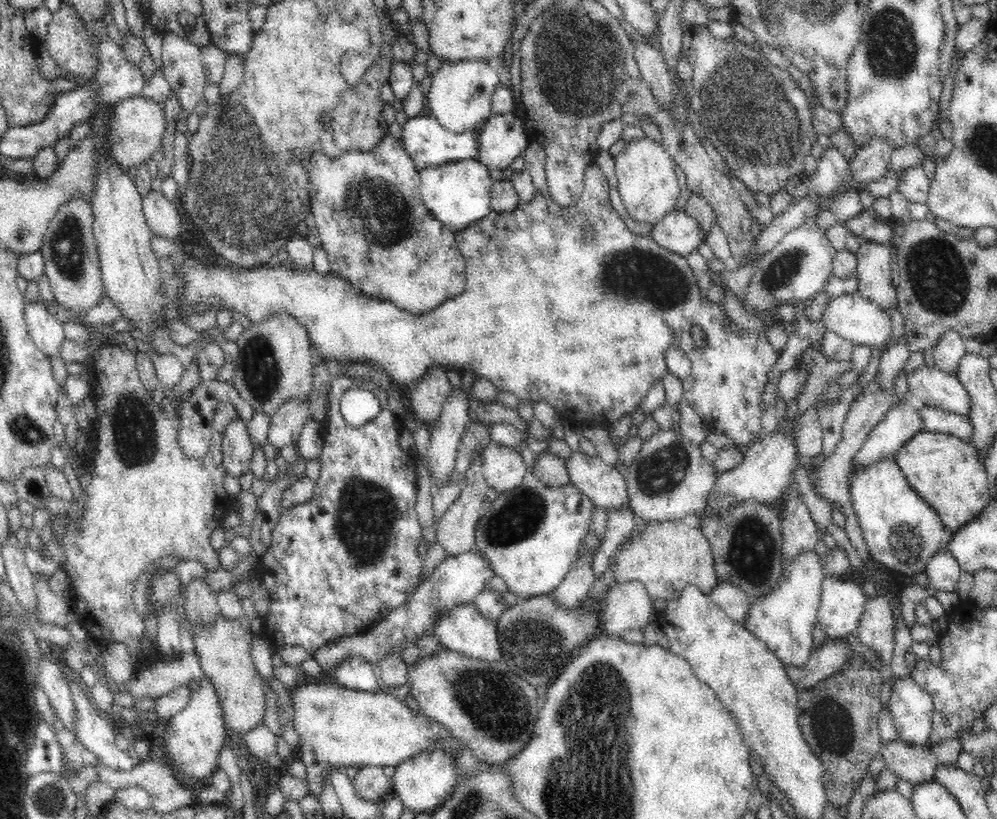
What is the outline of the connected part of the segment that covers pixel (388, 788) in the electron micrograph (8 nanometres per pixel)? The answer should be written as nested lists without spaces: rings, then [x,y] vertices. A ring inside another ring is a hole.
[[[365,766],[356,770],[353,785],[358,798],[378,802],[392,792],[393,778],[381,766]]]

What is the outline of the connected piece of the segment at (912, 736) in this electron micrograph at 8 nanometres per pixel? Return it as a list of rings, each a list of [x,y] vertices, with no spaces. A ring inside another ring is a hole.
[[[912,676],[896,679],[889,709],[900,741],[912,746],[930,744],[933,700]]]

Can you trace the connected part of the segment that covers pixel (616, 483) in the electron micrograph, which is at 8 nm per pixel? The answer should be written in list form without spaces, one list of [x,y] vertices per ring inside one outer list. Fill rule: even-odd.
[[[572,451],[567,458],[569,482],[572,483],[582,494],[585,494],[597,508],[603,508],[607,512],[620,509],[628,509],[633,512],[630,506],[630,497],[626,474],[620,474],[616,466],[608,466],[599,457],[587,456],[582,452]]]

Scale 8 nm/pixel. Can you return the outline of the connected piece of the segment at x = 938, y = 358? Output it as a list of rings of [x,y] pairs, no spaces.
[[[956,330],[944,331],[936,344],[930,348],[936,368],[948,374],[957,372],[960,360],[966,354],[965,339]]]

